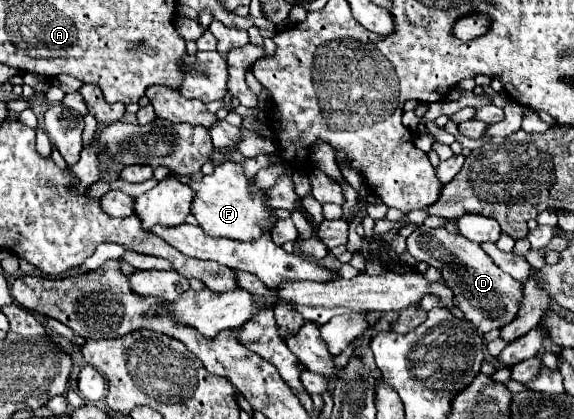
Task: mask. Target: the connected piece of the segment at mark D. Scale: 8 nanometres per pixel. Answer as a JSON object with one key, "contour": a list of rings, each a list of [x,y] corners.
{"contour":[[[419,225],[407,237],[407,251],[415,257],[415,261],[425,261],[437,269],[441,269],[445,283],[453,289],[459,299],[457,305],[463,311],[465,319],[477,327],[479,333],[487,333],[491,329],[499,329],[513,321],[519,303],[521,303],[521,283],[513,281],[507,273],[503,273],[485,253],[483,249],[467,241],[461,235],[451,235],[443,227],[431,229]]]}

